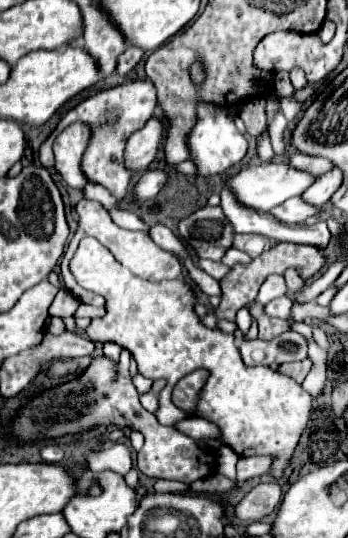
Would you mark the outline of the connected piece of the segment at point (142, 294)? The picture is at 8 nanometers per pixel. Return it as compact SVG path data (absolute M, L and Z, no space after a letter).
M94 237L80 241L70 261L70 271L82 287L106 299L104 317L92 319L86 327L86 335L92 341L122 345L134 355L138 371L144 377L168 381L160 391L160 407L156 411L162 425L176 425L182 421L182 411L170 399L172 389L184 375L204 367L210 371L210 377L200 393L200 417L220 425L224 443L238 455L276 455L270 475L282 475L312 413L312 397L302 385L270 367L244 365L234 336L206 327L196 315L196 295L186 277L160 283L134 277Z

